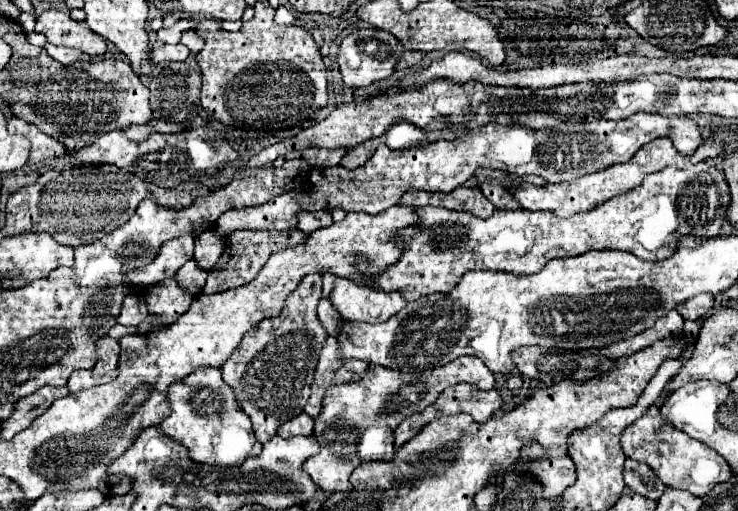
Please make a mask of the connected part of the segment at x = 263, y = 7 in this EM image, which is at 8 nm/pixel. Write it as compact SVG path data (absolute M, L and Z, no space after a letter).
M256 2L256 4L254 4L254 10L256 10L254 18L252 18L250 22L246 22L238 32L226 32L226 30L222 30L220 26L214 26L210 18L204 18L204 20L198 24L196 32L198 32L198 34L204 38L204 42L206 42L204 48L202 48L202 50L198 52L198 56L196 56L198 66L200 66L200 70L202 70L202 92L200 92L202 108L208 110L218 122L228 124L228 126L238 124L240 128L252 126L252 128L264 128L264 130L278 130L278 128L296 126L296 124L300 124L302 120L314 116L314 112L316 112L320 106L326 104L326 66L324 66L324 62L322 62L320 50L318 50L318 46L316 46L312 34L310 34L306 28L300 28L300 26L294 26L294 24L290 24L290 26L280 26L280 24L276 24L276 22L274 22L274 8L272 8L268 2Z

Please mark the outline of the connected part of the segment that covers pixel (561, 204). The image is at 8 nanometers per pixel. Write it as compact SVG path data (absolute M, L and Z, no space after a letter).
M660 138L660 140L652 140L648 142L646 146L642 146L628 162L624 164L614 164L614 166L608 166L604 170L598 170L594 174L586 174L578 180L572 180L572 182L558 182L558 184L546 184L546 186L534 186L534 184L528 184L528 188L520 186L516 188L512 194L514 198L520 202L522 208L528 208L528 210L552 210L554 214L558 214L560 218L568 218L576 212L584 212L584 210L592 210L592 206L598 206L600 202L606 202L608 198L616 196L616 194L622 194L624 190L630 190L630 188L636 188L642 178L646 174L652 174L652 172L658 172L666 166L676 166L676 168L684 168L688 164L698 164L706 158L712 158L712 156L718 156L722 152L722 144L718 142L702 142L700 144L700 150L696 150L696 154L684 158L682 154L676 152L676 148L672 146L672 142L668 142L668 138Z

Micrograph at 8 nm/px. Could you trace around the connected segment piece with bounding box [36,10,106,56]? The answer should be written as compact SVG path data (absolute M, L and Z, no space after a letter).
M46 10L36 18L36 32L44 34L54 46L72 46L88 56L102 56L106 40L94 34L84 22L72 20L62 10Z

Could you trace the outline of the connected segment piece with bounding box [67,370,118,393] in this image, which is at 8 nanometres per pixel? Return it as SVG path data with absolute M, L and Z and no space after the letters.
M76 370L68 379L67 386L71 393L77 393L93 386L108 383L118 376L118 370L104 376L92 375L90 370Z

